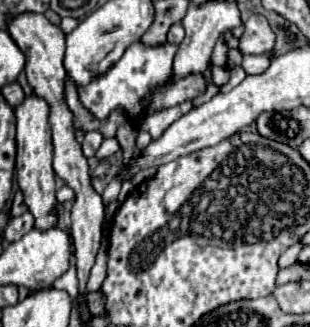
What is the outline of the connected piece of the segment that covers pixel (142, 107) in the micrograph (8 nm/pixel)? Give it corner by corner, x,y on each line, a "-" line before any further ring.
140,40
132,42
122,54
122,58
114,62
104,74
94,76
92,82
86,86
78,86
78,96
82,106
96,120
106,120
112,110
122,108
130,120
140,122
148,112
158,112
164,108
178,106
186,100
194,100
196,96
206,92
206,78
200,72
192,72
184,78
172,80
172,62
176,52
178,46
168,42
158,46
146,46

